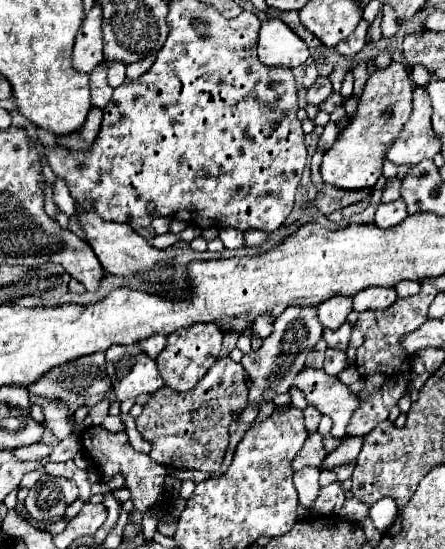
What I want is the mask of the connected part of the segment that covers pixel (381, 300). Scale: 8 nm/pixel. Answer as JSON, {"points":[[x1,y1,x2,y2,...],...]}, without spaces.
{"points":[[374,286,374,288,366,288,362,292,358,292,354,296,354,310,356,312,366,312,366,310,386,310,388,306,392,306,392,302,396,300,396,290,394,288,382,288,382,286]]}

